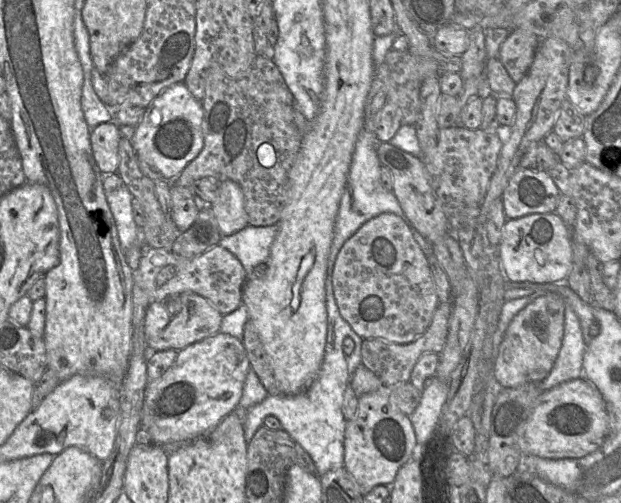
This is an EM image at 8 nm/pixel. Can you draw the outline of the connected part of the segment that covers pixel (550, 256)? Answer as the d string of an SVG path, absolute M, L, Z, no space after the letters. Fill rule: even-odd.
M556 213L531 214L506 220L498 245L498 257L510 282L565 283L573 267L571 231Z

